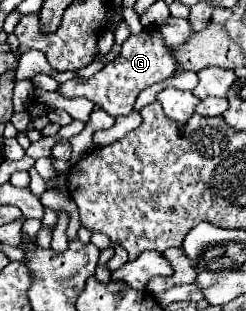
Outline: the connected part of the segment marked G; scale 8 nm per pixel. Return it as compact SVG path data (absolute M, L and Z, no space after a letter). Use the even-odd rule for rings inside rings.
M154 27L154 29L144 29L140 35L130 35L122 45L120 55L114 61L110 61L108 65L104 65L90 79L80 81L80 77L74 77L74 79L62 83L56 91L66 99L86 97L88 101L92 101L94 105L98 105L112 117L120 117L120 115L128 115L132 111L132 105L142 89L172 77L176 71L178 71L178 67L174 67L174 57L170 55L170 49L162 43L160 31Z

